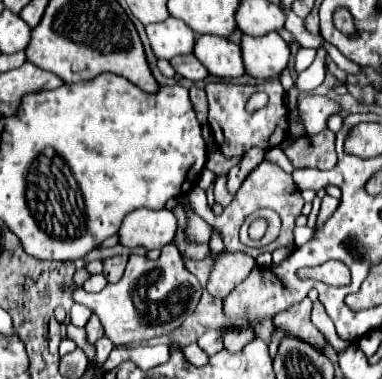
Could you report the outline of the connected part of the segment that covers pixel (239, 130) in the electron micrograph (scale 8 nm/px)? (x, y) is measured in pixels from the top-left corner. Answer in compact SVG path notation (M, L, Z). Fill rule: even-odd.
M276 79L258 83L258 85L206 83L206 95L208 95L208 103L210 103L208 123L214 133L214 141L216 141L218 149L226 157L240 157L244 151L248 151L252 147L262 147L262 149L276 147L276 143L280 143L288 135L288 107L284 101L284 89L282 89L280 81L276 81ZM256 91L268 93L270 101L264 109L250 115L246 111L246 101Z

